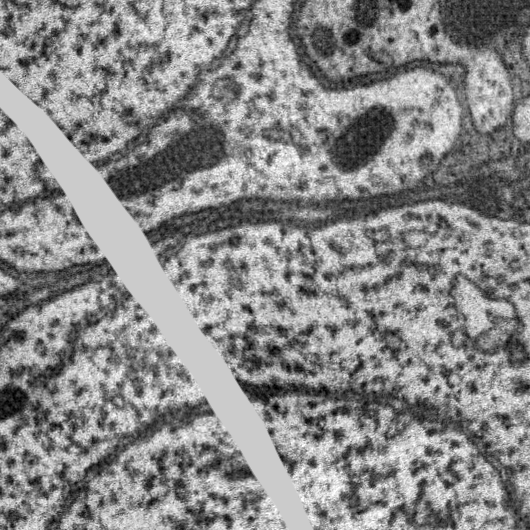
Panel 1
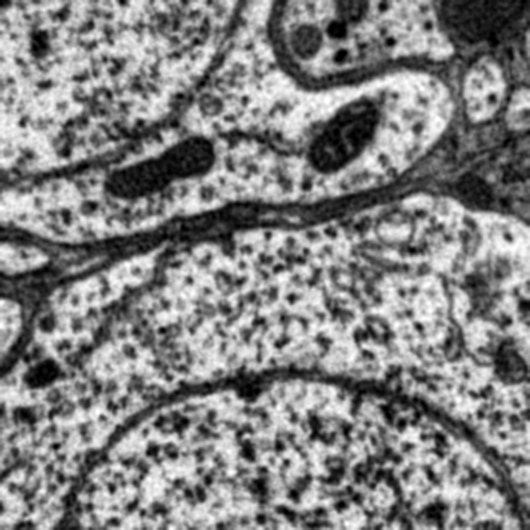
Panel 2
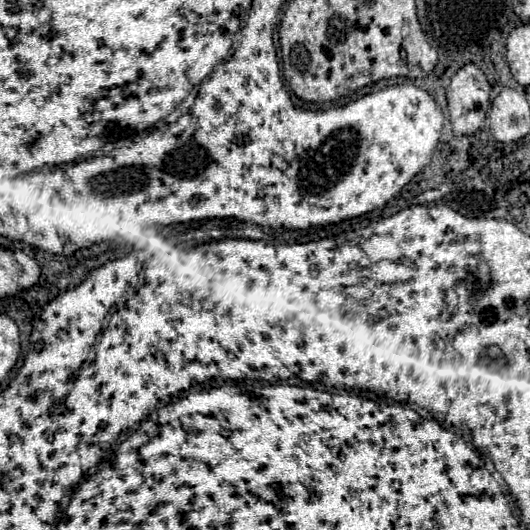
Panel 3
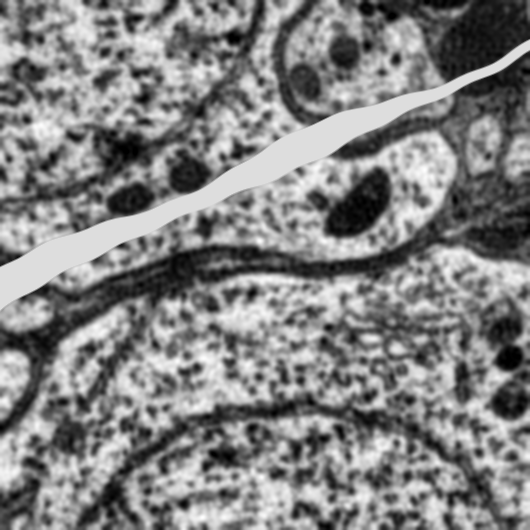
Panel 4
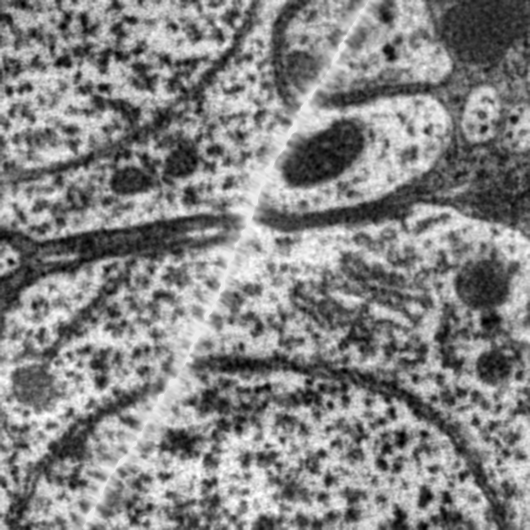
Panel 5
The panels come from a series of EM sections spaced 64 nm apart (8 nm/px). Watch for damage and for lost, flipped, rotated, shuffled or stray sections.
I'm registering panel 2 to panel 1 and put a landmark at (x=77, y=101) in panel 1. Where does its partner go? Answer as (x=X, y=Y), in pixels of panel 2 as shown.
(x=71, y=99)

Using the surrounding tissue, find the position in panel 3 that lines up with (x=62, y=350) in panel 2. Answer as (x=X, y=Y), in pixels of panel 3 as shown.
(x=54, y=374)

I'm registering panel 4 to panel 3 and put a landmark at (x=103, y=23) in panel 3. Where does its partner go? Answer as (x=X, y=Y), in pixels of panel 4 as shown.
(x=108, y=36)

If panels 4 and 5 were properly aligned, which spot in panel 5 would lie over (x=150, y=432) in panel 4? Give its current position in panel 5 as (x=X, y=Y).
(x=120, y=390)

